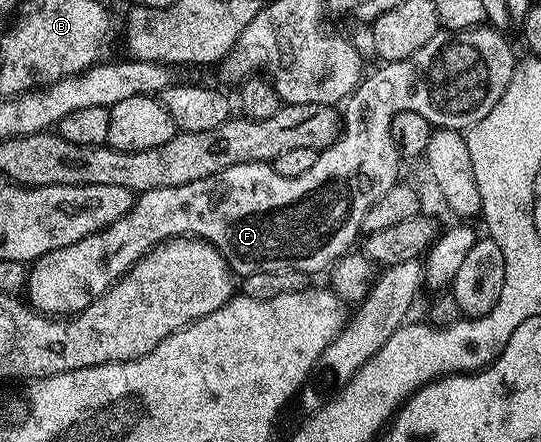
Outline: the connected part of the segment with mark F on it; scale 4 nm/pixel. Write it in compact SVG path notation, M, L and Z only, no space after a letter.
M491 27L441 31L434 35L434 39L430 39L430 43L426 43L426 47L418 47L418 51L414 51L414 55L410 55L401 61L390 61L381 64L379 66L381 69L377 73L369 72L361 80L360 84L357 85L351 97L343 102L342 132L338 140L329 149L319 150L314 159L314 167L310 167L310 171L306 171L303 175L294 175L294 179L286 179L286 175L278 175L278 171L274 171L271 164L263 161L251 161L250 163L235 165L234 167L226 167L226 171L218 171L218 175L210 175L208 178L198 179L196 182L186 183L182 186L158 187L156 190L141 192L135 198L131 211L126 215L122 215L122 219L110 223L102 231L86 235L86 239L78 239L78 243L70 243L70 247L58 247L58 251L50 251L46 255L42 255L37 261L31 262L30 268L26 273L27 304L35 309L36 312L45 315L75 315L81 313L86 307L90 307L90 303L98 300L115 281L120 280L132 268L132 264L139 257L149 253L156 245L168 240L169 237L198 237L210 242L223 255L233 274L239 275L241 278L251 273L257 273L258 271L282 271L283 269L289 269L290 271L315 275L319 269L325 268L324 270L327 270L329 266L339 261L345 253L349 252L355 246L352 244L355 243L356 236L358 236L358 241L362 233L362 215L366 215L368 208L386 191L390 191L390 187L394 187L398 183L399 177L396 176L400 173L402 158L399 151L394 147L394 139L390 139L390 123L394 119L394 115L398 115L402 111L414 111L414 115L422 115L422 119L426 119L433 127L459 131L466 131L474 123L478 123L478 119L483 119L486 115L490 115L490 110L494 108L494 103L498 103L498 99L502 99L502 91L506 91L506 87L510 83L510 79L514 75L518 64L518 57L512 54L512 49L508 46L508 41L504 37L506 36L501 30Z

